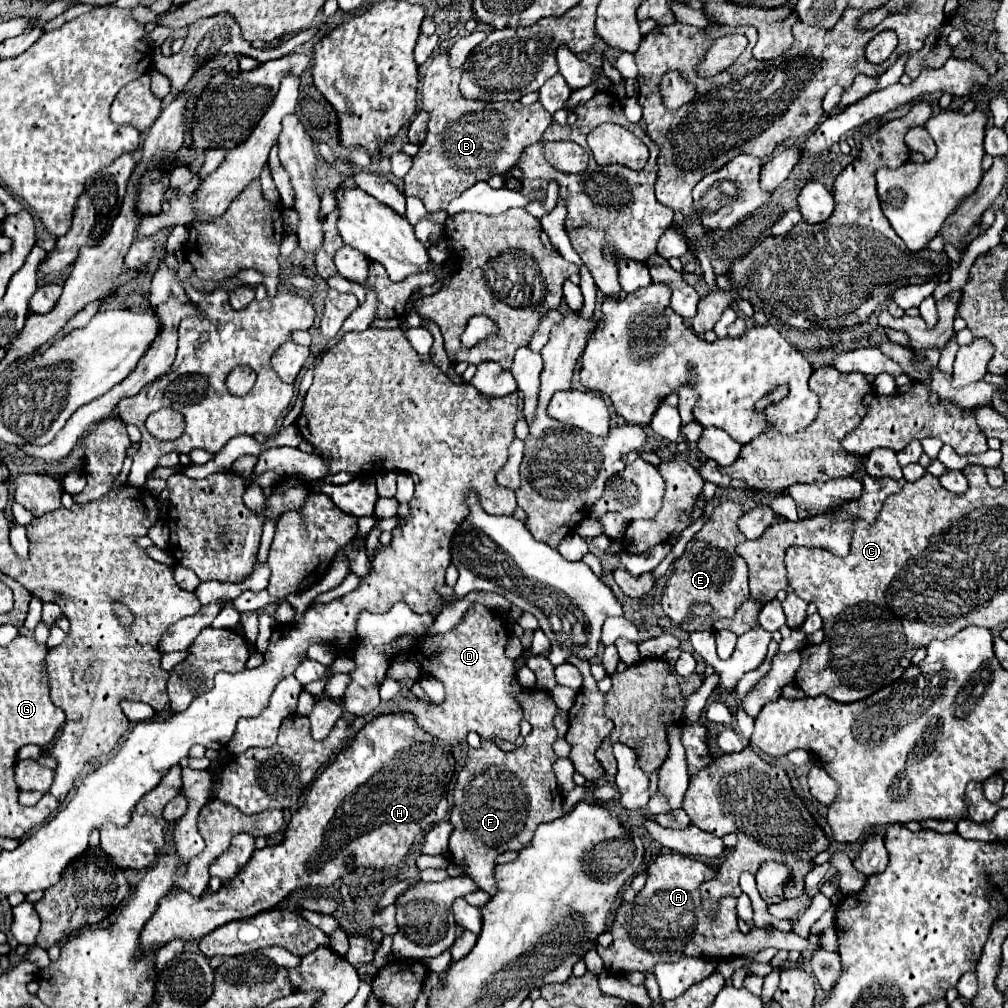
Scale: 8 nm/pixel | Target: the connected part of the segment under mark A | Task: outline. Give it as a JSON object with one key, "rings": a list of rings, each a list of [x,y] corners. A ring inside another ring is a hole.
{"rings":[[[660,854],[648,868],[648,882],[636,894],[634,902],[626,902],[616,910],[610,934],[614,942],[610,948],[598,946],[598,954],[604,960],[604,968],[614,974],[628,974],[632,970],[654,972],[658,962],[674,962],[686,956],[706,956],[706,958],[732,958],[746,956],[752,952],[766,950],[770,946],[780,950],[806,950],[808,940],[792,932],[780,932],[778,928],[758,930],[752,928],[748,934],[738,930],[736,916],[736,896],[726,896],[718,900],[714,918],[702,908],[700,886],[716,878],[716,872],[710,870],[704,862],[686,858],[682,854]]]}

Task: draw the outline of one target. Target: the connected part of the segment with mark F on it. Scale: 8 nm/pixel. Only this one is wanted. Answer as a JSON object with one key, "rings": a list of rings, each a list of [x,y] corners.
{"rings":[[[546,690],[518,692],[516,702],[524,710],[524,720],[532,724],[532,732],[524,738],[524,744],[512,752],[502,752],[488,740],[484,740],[480,748],[468,748],[466,764],[458,774],[458,782],[452,794],[452,858],[456,864],[462,864],[466,868],[466,874],[470,874],[480,890],[488,892],[490,896],[494,896],[498,890],[498,884],[494,880],[496,856],[506,850],[522,850],[522,846],[526,848],[538,824],[552,822],[564,816],[562,794],[558,794],[560,790],[552,768],[552,764],[556,762],[552,744],[558,738],[554,728],[556,704]]]}

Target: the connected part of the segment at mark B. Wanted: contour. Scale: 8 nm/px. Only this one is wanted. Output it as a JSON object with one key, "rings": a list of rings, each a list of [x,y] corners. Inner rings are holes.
{"rings":[[[436,54],[428,64],[422,82],[422,108],[430,112],[432,118],[428,136],[420,146],[418,156],[414,156],[410,172],[404,176],[404,194],[420,198],[428,212],[444,210],[450,200],[480,180],[488,180],[494,174],[506,174],[524,148],[510,144],[510,130],[516,132],[514,128],[518,126],[518,138],[524,142],[528,138],[526,144],[542,142],[544,130],[552,122],[552,116],[538,102],[530,106],[522,106],[520,102],[480,104],[480,100],[462,98],[458,89],[462,74],[462,68],[452,70],[448,66],[444,54]]]}

